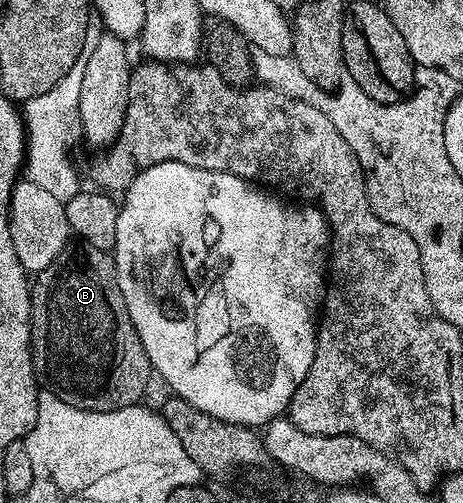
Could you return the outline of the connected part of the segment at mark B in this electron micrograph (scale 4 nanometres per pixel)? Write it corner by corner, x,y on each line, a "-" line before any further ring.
82,241
74,245
64,247
44,271
38,272
31,289
31,357
35,364
35,374
38,382
48,391
52,391
57,398
73,405
82,411
116,411
122,407
134,407
140,402
139,399
147,391
147,386
153,380
153,368
145,349
141,345
141,337
129,317
129,309
125,305
125,297
119,288
117,273
115,272
114,258
108,252
101,249
93,249
93,245

